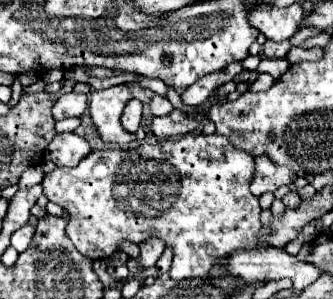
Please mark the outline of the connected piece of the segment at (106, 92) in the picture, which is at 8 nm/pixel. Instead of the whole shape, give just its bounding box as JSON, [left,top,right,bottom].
[90,85,135,145]

